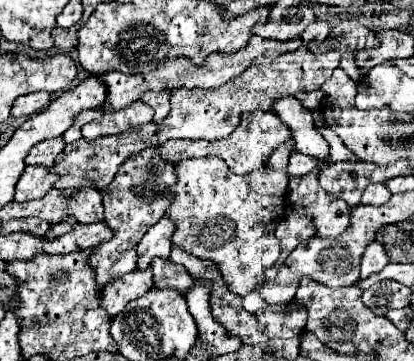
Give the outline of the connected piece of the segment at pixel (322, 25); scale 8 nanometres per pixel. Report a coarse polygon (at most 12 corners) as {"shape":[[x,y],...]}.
{"shape":[[316,19],[300,35],[300,41],[322,43],[330,35],[330,21]]}

